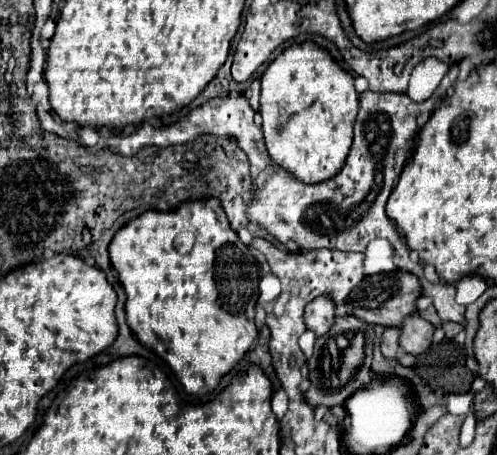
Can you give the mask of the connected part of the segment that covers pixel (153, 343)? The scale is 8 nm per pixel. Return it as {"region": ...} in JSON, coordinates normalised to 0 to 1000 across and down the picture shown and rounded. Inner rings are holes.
{"region":[[[382,442],[382,451],[366,451],[366,459],[354,459],[350,468],[294,464],[229,516],[217,552],[258,648],[254,701],[274,745],[342,802],[374,864],[394,873],[427,864],[443,833],[475,807],[519,741],[511,714],[523,609],[519,578],[467,508],[443,442]]]}

